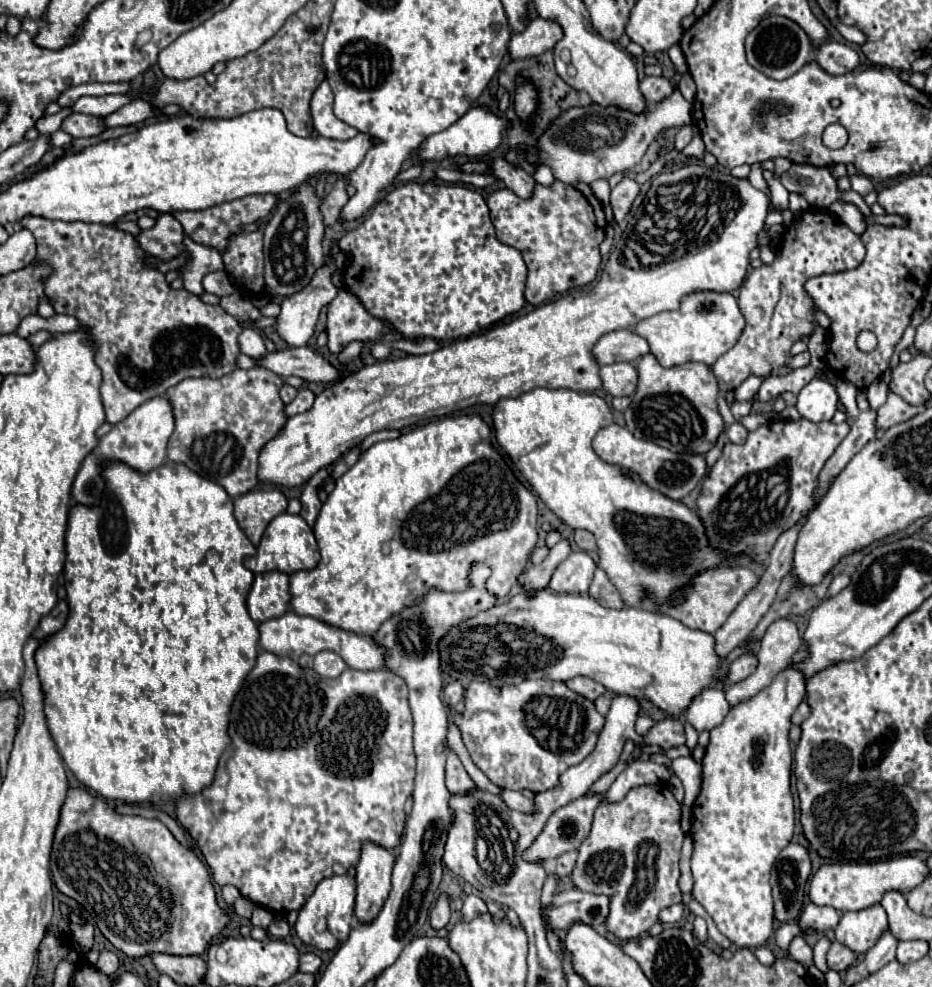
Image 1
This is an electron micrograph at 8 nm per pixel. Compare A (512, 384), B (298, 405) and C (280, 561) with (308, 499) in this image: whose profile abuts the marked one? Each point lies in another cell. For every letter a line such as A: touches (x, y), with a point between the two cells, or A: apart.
A: touches (314, 474)
B: apart
C: touches (305, 520)

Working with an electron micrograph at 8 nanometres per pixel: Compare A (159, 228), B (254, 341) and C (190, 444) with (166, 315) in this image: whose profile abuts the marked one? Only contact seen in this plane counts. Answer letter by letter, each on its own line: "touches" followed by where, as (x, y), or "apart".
A: touches (139, 245)
B: touches (238, 340)
C: touches (199, 376)

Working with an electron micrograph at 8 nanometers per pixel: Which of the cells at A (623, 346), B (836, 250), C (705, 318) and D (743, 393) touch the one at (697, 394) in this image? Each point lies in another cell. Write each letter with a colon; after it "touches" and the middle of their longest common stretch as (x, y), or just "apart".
A: touches (642, 356)
B: touches (716, 380)
C: touches (679, 364)
D: apart

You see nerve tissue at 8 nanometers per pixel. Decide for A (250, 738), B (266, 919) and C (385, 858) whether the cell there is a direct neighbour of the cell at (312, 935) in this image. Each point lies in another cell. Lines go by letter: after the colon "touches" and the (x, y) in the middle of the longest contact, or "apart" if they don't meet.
A: touches (318, 884)
B: apart
C: touches (354, 899)

